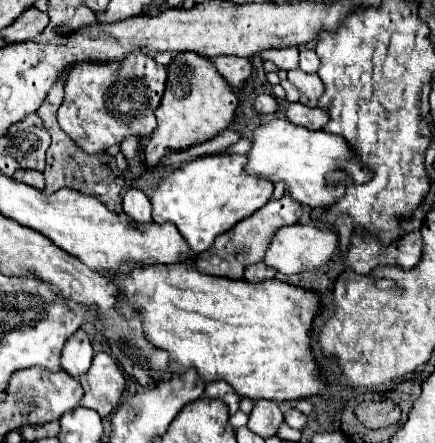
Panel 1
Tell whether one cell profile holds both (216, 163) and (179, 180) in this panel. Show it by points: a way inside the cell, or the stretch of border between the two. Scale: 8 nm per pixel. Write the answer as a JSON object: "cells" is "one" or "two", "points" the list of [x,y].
{"cells":"one","points":[[197,171]]}

